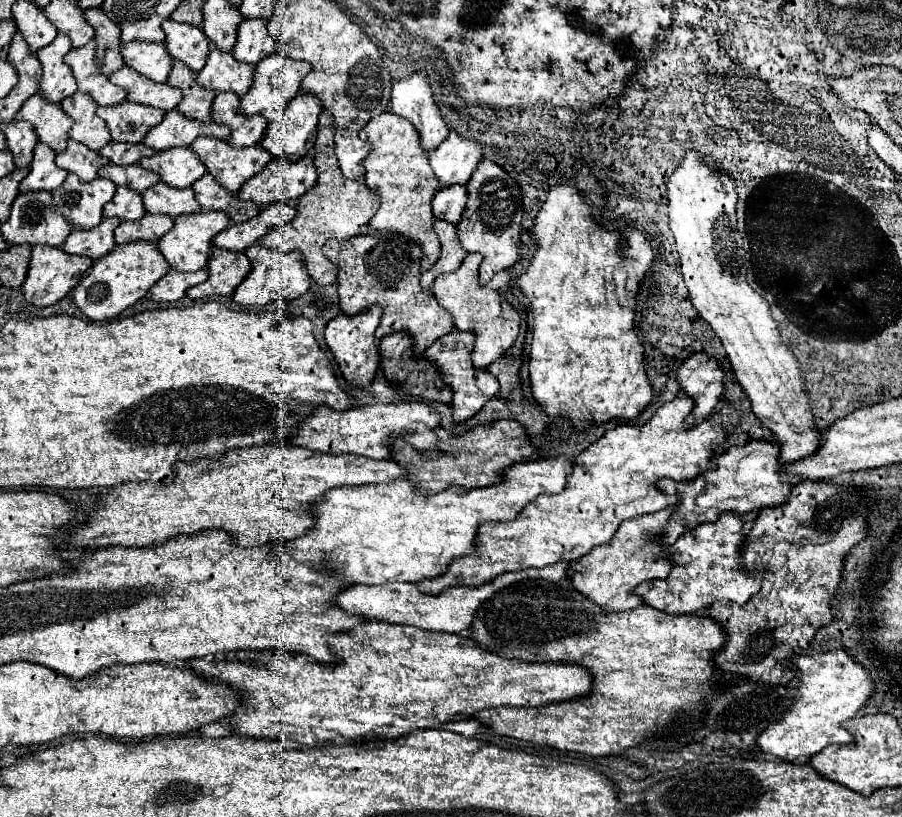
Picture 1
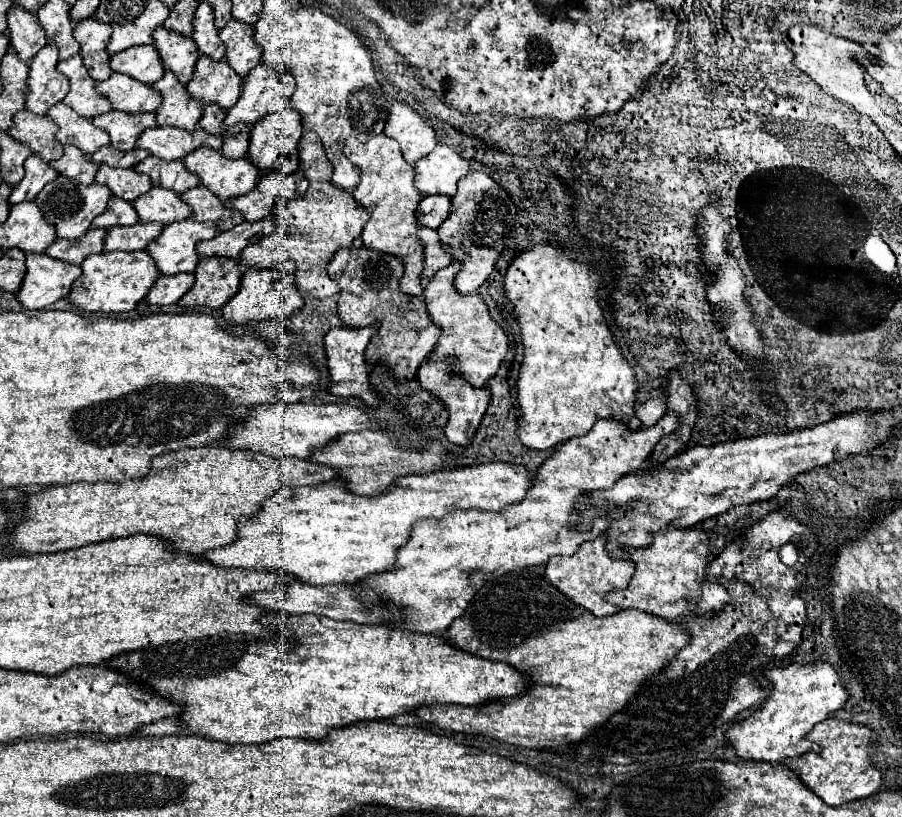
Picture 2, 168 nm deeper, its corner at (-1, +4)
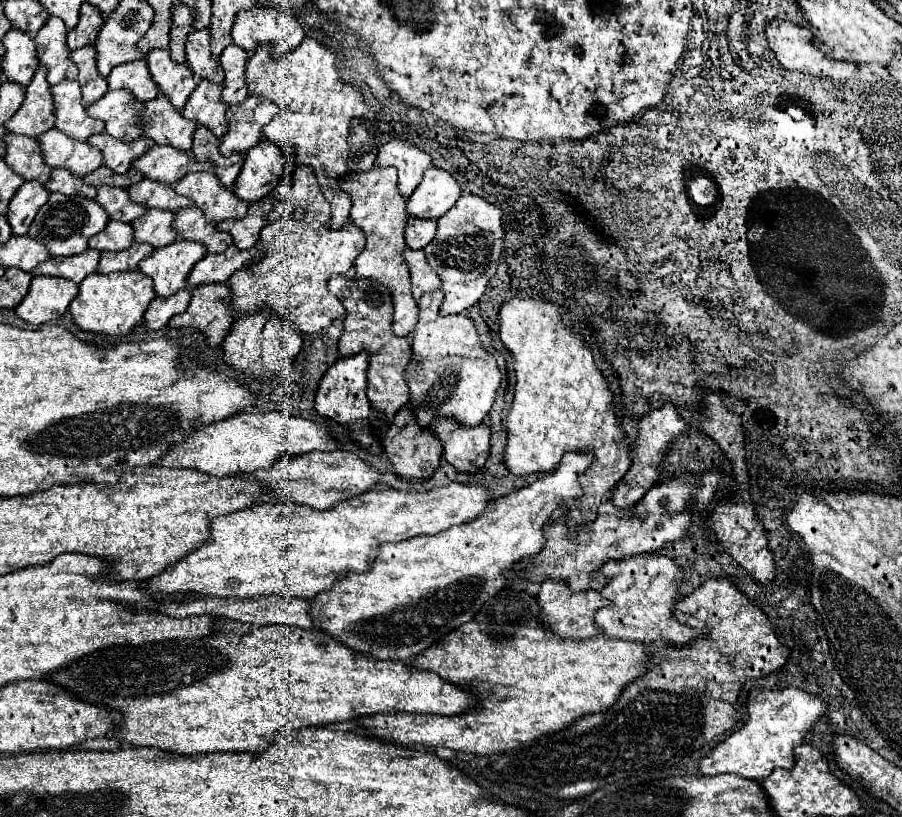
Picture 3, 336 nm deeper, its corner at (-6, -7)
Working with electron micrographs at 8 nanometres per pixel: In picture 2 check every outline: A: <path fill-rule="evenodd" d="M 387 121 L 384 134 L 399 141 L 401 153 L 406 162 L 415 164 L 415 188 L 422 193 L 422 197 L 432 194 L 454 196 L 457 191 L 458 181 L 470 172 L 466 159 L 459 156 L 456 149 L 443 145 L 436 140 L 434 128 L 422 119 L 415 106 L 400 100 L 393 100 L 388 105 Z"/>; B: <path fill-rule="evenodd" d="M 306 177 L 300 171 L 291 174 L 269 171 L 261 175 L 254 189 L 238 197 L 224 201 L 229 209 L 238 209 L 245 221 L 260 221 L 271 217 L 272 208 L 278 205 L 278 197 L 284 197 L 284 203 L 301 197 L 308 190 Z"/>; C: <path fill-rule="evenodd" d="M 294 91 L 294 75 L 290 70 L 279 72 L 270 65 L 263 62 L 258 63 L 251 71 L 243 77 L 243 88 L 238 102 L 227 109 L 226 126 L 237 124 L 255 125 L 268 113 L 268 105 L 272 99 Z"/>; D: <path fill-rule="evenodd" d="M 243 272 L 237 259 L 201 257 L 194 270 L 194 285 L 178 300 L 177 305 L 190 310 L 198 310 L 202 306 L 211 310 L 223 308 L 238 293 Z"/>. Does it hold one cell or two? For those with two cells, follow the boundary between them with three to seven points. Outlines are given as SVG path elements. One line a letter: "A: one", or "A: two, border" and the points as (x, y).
A: two, border (438, 141), (432, 150), (414, 163)
B: one
C: one
D: one

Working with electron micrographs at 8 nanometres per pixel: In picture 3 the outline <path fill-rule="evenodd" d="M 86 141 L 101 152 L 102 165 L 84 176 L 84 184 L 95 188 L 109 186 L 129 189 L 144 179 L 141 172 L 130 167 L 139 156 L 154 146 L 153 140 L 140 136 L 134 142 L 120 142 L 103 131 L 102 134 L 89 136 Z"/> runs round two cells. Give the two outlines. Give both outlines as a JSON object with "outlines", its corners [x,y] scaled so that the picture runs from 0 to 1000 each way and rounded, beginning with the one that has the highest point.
{"outlines":[[[[116,160],[113,164],[99,166],[95,173],[112,186],[113,202],[132,214],[144,208],[145,200],[171,179],[170,171],[157,166],[149,174],[133,174]]],[[[112,202],[108,208],[103,208],[100,213],[96,213],[92,218],[93,225],[101,226],[105,230],[112,228],[121,228],[126,230],[143,231],[144,228],[159,220],[160,215],[156,211],[144,207],[136,214],[127,213],[119,206]]]]}

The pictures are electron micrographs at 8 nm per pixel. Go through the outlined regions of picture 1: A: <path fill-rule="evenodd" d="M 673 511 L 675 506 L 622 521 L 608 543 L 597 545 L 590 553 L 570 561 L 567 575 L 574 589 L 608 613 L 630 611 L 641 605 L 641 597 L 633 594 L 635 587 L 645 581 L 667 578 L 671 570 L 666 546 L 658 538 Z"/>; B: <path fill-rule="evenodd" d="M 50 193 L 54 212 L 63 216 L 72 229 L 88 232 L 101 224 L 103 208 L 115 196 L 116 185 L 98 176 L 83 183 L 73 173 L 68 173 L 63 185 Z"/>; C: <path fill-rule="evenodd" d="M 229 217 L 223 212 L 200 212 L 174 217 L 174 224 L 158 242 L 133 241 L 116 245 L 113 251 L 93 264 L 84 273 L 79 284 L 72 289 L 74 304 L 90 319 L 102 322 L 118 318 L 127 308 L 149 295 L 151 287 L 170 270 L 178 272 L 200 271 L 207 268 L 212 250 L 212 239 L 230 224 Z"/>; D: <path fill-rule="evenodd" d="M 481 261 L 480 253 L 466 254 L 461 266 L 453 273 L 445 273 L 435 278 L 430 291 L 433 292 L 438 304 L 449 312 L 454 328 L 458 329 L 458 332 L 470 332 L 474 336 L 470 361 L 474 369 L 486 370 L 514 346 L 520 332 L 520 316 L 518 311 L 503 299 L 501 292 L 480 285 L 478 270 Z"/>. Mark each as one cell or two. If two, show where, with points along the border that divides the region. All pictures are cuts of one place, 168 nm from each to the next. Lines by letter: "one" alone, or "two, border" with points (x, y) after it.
A: one
B: one
C: two, border (156, 243), (158, 252), (170, 269)
D: one

